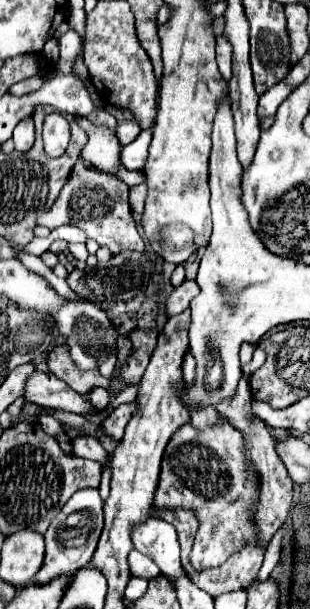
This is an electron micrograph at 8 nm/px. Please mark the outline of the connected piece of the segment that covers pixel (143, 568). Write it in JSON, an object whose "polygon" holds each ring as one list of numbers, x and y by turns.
{"polygon":[[134,551,134,553,128,557,128,563,130,563,132,575,136,575,136,577,144,577,144,579,150,581,150,579,154,579,154,577,160,575,158,565,156,565,150,557,146,557,146,555,138,553,138,551]]}

